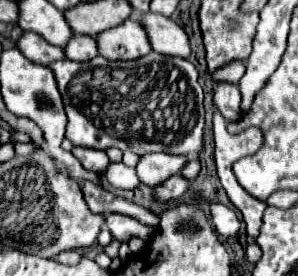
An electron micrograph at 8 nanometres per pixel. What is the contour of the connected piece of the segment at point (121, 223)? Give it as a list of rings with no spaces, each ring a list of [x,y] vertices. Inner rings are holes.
[[[108,213],[106,225],[108,225],[112,237],[118,241],[128,241],[132,235],[142,237],[146,241],[154,233],[154,229],[148,229],[146,225],[140,225],[140,221],[132,219],[128,215],[120,215],[120,213]]]

